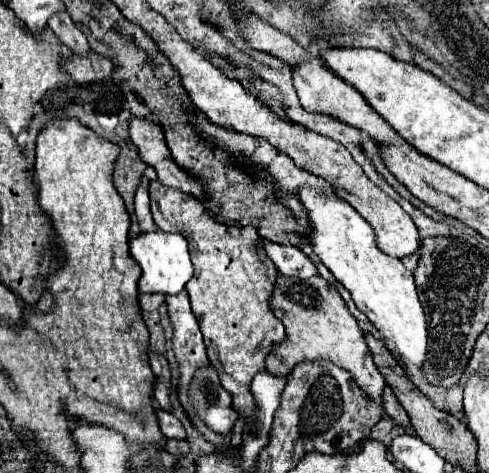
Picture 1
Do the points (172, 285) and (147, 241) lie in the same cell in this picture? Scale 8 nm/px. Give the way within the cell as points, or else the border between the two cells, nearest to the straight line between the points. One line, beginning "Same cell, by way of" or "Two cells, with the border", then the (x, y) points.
Same cell, by way of (162, 252)

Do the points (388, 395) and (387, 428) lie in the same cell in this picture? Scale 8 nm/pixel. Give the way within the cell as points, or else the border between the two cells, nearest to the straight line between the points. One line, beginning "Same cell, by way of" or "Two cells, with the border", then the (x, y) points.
Two cells, with the border (386, 415), (390, 416), (390, 418), (393, 418), (397, 423), (404, 424), (406, 433)

